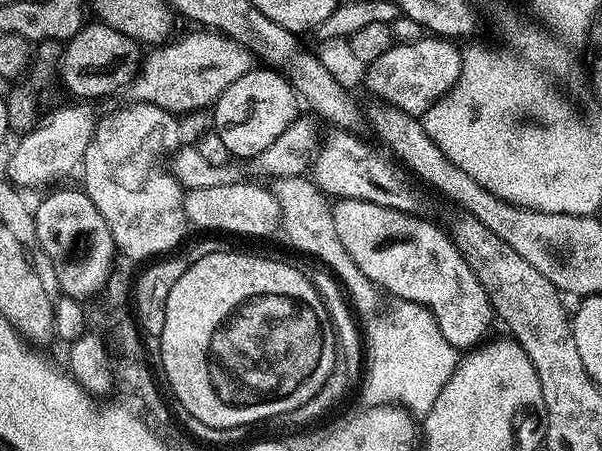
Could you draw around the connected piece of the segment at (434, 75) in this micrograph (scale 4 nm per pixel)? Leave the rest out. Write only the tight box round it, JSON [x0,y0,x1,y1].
[367,38,462,117]

